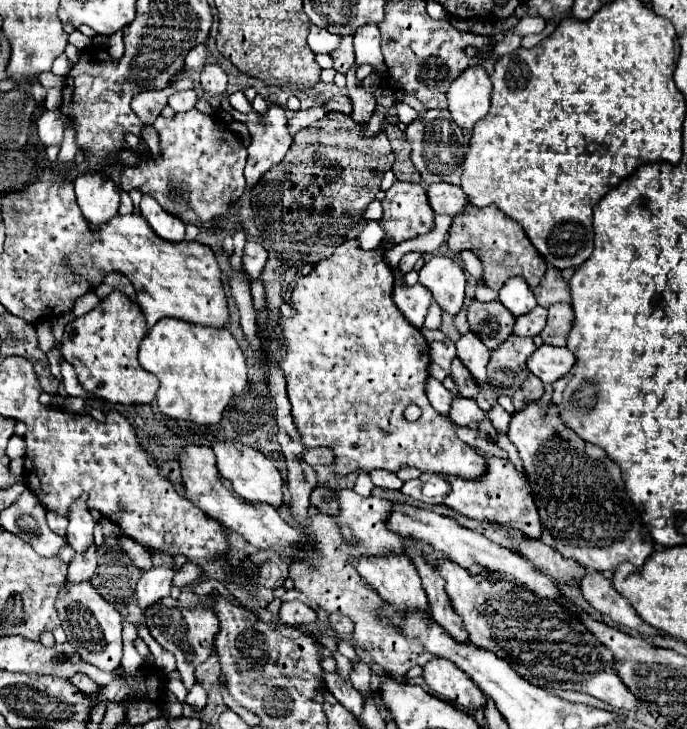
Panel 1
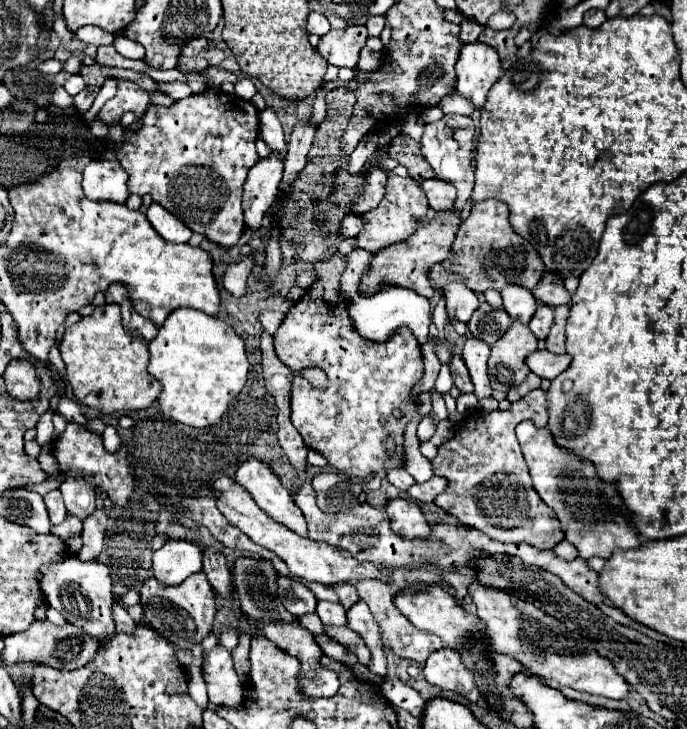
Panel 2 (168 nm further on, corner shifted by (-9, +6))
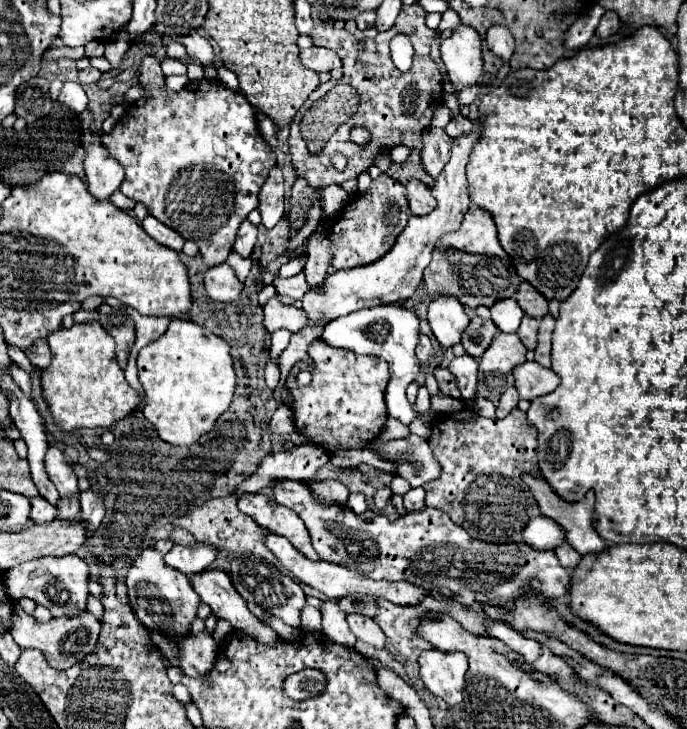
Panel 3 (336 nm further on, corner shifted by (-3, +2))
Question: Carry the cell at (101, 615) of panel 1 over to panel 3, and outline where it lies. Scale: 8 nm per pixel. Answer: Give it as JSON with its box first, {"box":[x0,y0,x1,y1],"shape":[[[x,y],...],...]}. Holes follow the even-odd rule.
{"box":[5,556,87,616],"shape":[[[45,556],[41,560],[31,560],[19,566],[13,566],[5,572],[5,590],[7,596],[17,602],[19,598],[31,598],[33,602],[51,610],[57,616],[77,616],[85,612],[87,604],[87,564],[75,556]]]}

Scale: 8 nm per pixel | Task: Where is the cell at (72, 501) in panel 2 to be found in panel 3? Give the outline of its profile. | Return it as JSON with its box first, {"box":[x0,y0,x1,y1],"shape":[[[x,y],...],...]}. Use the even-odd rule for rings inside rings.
{"box":[45,446,77,496],"shape":[[[49,446],[49,452],[45,454],[45,470],[49,470],[49,476],[59,492],[59,496],[71,496],[77,494],[77,474],[73,470],[73,464],[65,460],[61,450],[57,446]]]}

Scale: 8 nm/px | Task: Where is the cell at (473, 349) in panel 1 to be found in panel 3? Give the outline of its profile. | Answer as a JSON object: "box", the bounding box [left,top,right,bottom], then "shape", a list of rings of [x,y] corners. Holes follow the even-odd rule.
{"box":[447,354,479,400],"shape":[[[469,354],[453,358],[447,368],[455,376],[463,400],[471,400],[477,394],[477,368],[479,368],[479,360]]]}

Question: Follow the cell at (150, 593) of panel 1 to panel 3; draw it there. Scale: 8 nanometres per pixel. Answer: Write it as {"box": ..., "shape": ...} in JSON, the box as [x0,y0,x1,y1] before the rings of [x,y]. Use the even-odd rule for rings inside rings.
{"box":[165,542,217,576],"shape":[[[195,542],[191,546],[175,544],[165,554],[165,564],[171,568],[177,568],[179,572],[185,572],[187,576],[193,576],[207,570],[215,560],[215,556],[217,556],[217,550],[209,544],[201,544],[201,542]]]}

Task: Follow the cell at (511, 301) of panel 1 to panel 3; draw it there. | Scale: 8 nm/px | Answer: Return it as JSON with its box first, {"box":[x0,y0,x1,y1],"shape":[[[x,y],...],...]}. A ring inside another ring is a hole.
{"box":[491,298,525,332],"shape":[[[513,298],[499,300],[497,304],[491,306],[491,320],[501,332],[517,332],[523,316],[525,314],[521,312],[521,308]]]}

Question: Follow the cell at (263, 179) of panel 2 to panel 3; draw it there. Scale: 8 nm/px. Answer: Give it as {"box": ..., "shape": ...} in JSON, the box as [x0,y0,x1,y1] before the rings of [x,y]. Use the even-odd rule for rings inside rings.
{"box":[233,220,257,258],"shape":[[[245,220],[237,232],[237,238],[233,242],[233,250],[243,256],[243,258],[249,258],[251,252],[253,252],[253,246],[255,246],[255,240],[257,240],[257,228]]]}

